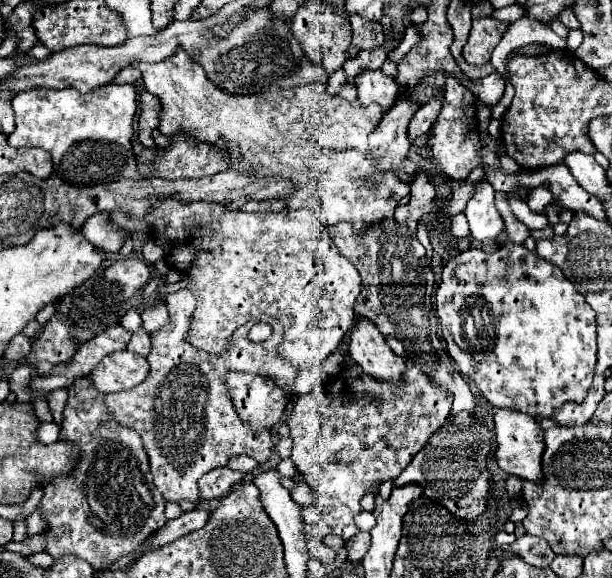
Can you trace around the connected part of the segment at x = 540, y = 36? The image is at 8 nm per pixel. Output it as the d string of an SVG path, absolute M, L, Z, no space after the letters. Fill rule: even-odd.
M522 17L514 23L510 23L508 31L504 31L500 43L496 45L496 49L492 51L492 59L490 63L494 65L494 69L506 77L506 55L518 47L524 45L532 45L532 43L540 43L540 45L548 45L552 49L566 49L566 41L560 39L548 25L536 21L536 19L528 19Z

